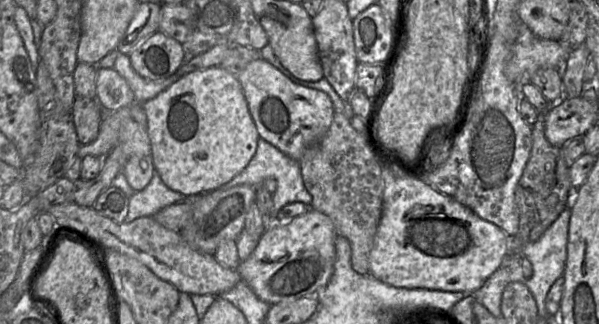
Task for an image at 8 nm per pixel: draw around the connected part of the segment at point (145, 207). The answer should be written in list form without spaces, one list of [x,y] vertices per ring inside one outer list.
[[[155,171],[150,183],[129,198],[129,210],[124,222],[130,223],[140,217],[153,216],[160,210],[182,200],[184,196],[167,187],[159,173]]]

